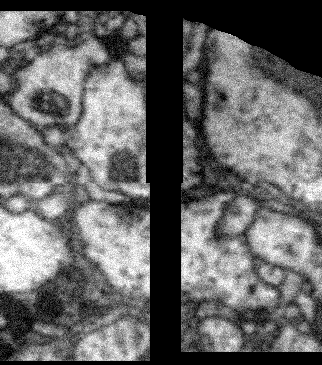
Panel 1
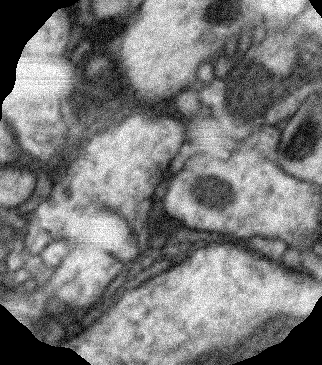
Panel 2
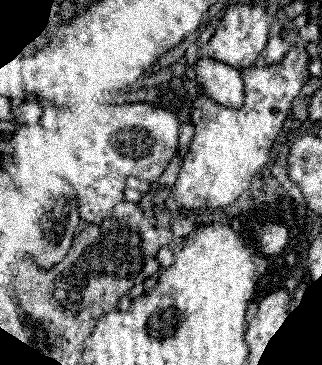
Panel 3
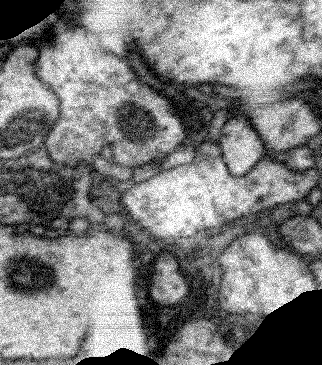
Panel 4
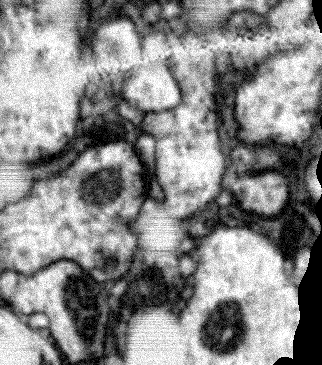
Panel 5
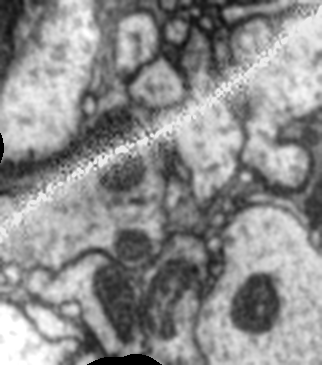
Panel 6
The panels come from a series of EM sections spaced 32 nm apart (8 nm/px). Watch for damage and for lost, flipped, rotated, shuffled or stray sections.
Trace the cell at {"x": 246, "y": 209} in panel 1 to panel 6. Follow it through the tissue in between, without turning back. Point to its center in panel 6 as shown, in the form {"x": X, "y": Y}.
{"x": 160, "y": 83}

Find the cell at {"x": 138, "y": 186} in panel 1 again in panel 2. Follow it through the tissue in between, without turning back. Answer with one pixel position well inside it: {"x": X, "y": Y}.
{"x": 248, "y": 194}

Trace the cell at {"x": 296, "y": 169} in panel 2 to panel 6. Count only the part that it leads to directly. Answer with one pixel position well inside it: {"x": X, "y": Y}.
{"x": 111, "y": 301}

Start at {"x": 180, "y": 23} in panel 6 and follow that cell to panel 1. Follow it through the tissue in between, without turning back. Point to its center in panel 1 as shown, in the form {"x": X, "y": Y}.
{"x": 273, "y": 275}

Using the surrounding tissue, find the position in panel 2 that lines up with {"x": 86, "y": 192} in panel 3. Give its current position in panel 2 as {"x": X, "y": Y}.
{"x": 270, "y": 155}

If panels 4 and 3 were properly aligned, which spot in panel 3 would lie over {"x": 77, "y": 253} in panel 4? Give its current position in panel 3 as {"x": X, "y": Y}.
{"x": 181, "y": 276}

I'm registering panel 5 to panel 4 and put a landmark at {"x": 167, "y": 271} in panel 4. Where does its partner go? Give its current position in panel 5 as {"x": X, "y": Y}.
{"x": 254, "y": 191}

